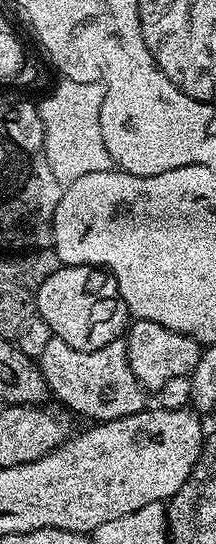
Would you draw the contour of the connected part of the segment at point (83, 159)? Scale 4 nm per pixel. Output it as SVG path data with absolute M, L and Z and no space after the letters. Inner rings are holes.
M60 80L60 85L44 99L38 102L39 119L43 124L43 149L47 153L47 162L56 181L70 183L89 175L93 171L105 171L112 168L111 156L105 151L101 139L101 107L105 104L104 90L100 82Z

